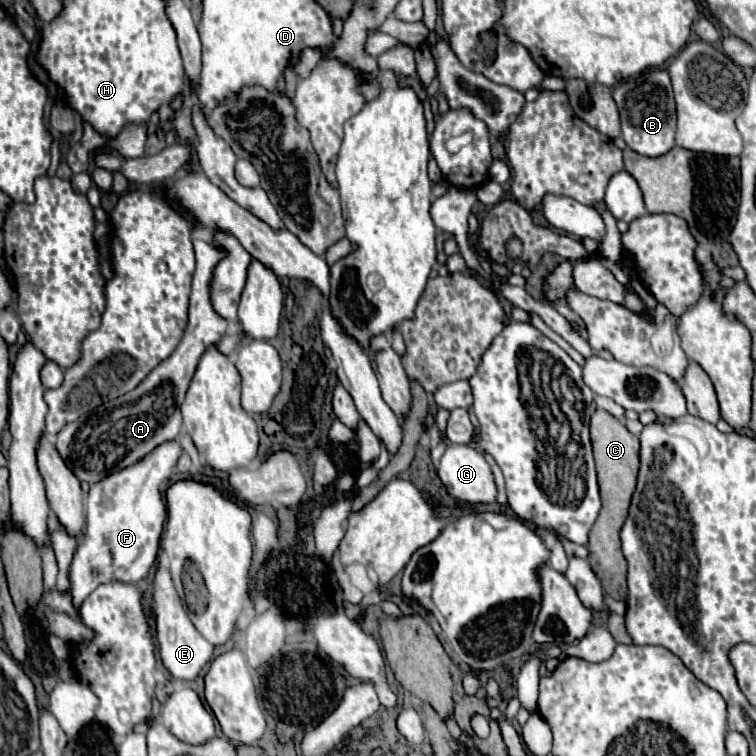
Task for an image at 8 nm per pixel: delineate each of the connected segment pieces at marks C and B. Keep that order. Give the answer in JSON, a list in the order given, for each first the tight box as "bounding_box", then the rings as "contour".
[{"bounding_box":[587,409,639,601],"contour":[[[597,409],[591,415],[591,445],[593,445],[595,465],[597,465],[601,511],[595,525],[589,531],[589,543],[587,543],[589,563],[591,563],[593,573],[599,577],[605,593],[609,593],[617,601],[625,601],[627,599],[627,561],[621,551],[619,531],[623,527],[623,519],[627,517],[631,495],[635,491],[635,479],[639,471],[639,439],[611,413]]]},{"bounding_box":[613,69,675,157],"contour":[[[651,69],[613,89],[613,99],[621,113],[621,135],[639,155],[659,157],[675,147],[675,101],[671,79],[663,69]]]}]

